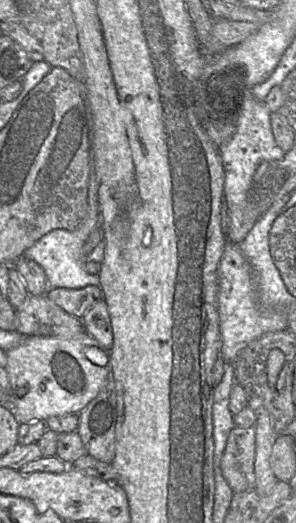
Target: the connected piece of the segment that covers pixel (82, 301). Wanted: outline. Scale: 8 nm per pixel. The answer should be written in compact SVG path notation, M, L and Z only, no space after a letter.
M89 285L84 288L53 288L46 292L47 297L68 314L81 319L89 308L104 298L100 286Z

